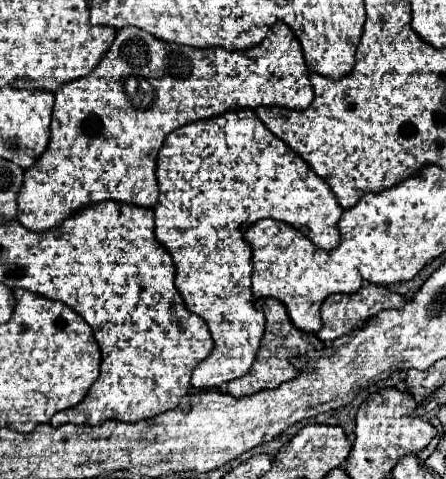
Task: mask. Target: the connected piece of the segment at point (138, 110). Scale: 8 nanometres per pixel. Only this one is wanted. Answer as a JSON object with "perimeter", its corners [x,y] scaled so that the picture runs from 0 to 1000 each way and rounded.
{"perimeter":[[[621,44],[608,65],[599,69],[599,77],[590,81],[585,94],[572,94],[554,106],[504,106],[504,102],[491,102],[491,98],[464,98],[464,102],[437,102],[437,98],[415,98],[415,94],[397,94],[397,90],[374,90],[374,86],[361,86],[361,81],[348,81],[343,73],[325,69],[321,61],[312,56],[276,56],[262,65],[262,77],[249,94],[249,102],[235,111],[231,127],[195,157],[195,161],[182,161],[182,165],[168,165],[150,177],[137,177],[128,190],[123,190],[123,223],[119,223],[119,253],[114,253],[114,294],[110,294],[110,307],[105,315],[87,328],[87,336],[65,349],[56,357],[56,374],[52,374],[52,395],[43,399],[43,445],[38,445],[38,461],[61,474],[65,482],[78,482],[78,486],[96,486],[96,482],[110,482],[110,478],[123,478],[132,474],[150,453],[164,449],[168,436],[191,436],[200,428],[217,428],[226,420],[262,420],[262,424],[285,424],[285,428],[307,428],[307,432],[343,432],[352,424],[352,411],[357,411],[357,390],[352,390],[352,370],[348,370],[348,357],[352,357],[352,324],[357,324],[357,311],[370,294],[370,286],[419,261],[419,257],[433,257],[433,253],[446,253],[446,248],[469,248],[469,244],[482,244],[482,240],[496,240],[504,232],[527,232],[527,228],[545,228],[545,223],[558,223],[558,228],[576,228],[581,219],[594,219],[594,223],[643,223],[643,228],[688,228],[697,219],[697,207],[702,207],[702,182],[697,182],[697,169],[693,169],[693,148],[684,140],[684,127],[679,127],[679,106],[675,106],[675,94],[666,86],[666,77],[652,69],[652,61]]]}

